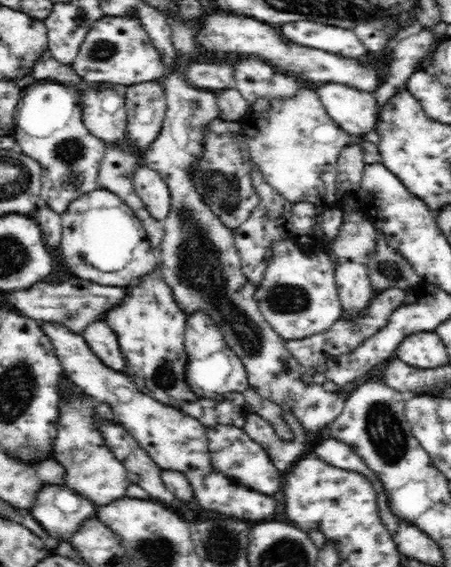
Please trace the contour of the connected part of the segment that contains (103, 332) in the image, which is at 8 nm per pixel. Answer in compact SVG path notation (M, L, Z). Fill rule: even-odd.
M100 319L100 322L91 322L81 335L104 365L116 372L124 372L127 359L120 350L118 335L107 321Z

